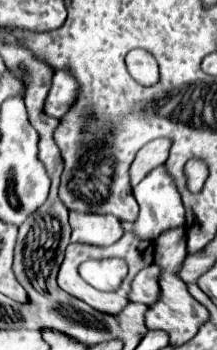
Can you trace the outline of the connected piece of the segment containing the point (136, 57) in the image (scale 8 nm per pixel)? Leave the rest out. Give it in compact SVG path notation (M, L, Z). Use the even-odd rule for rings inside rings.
M133 49L127 53L127 69L131 77L141 85L155 85L159 81L159 67L155 57L145 49Z

